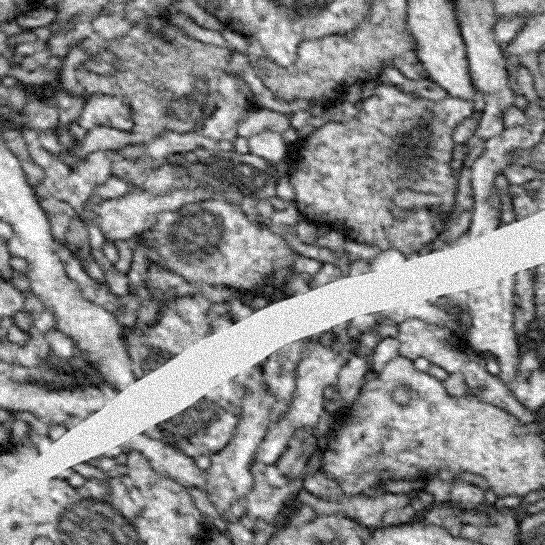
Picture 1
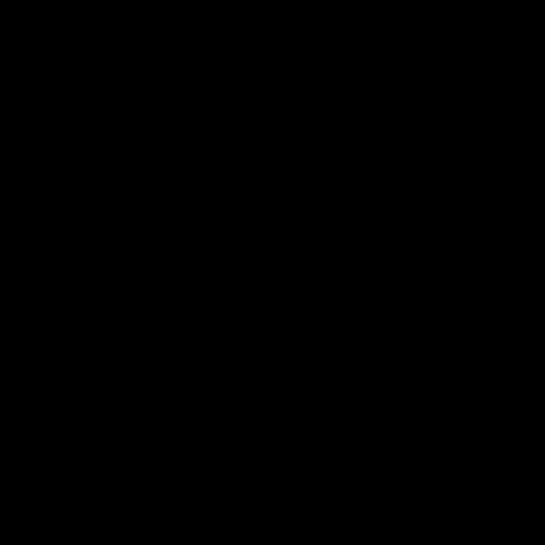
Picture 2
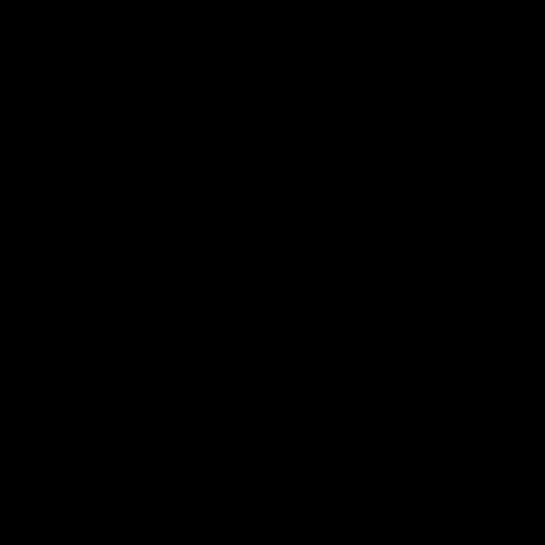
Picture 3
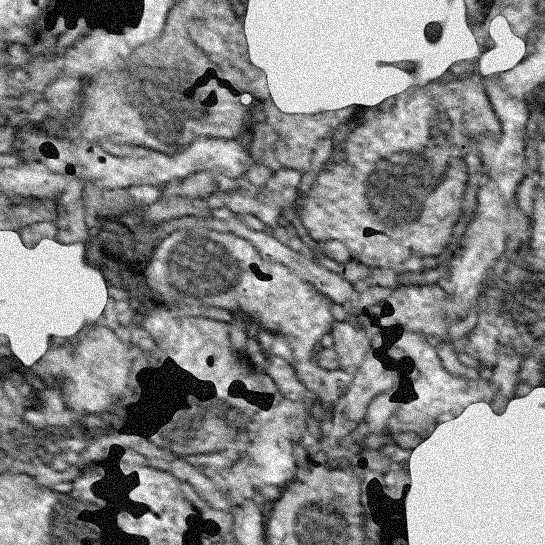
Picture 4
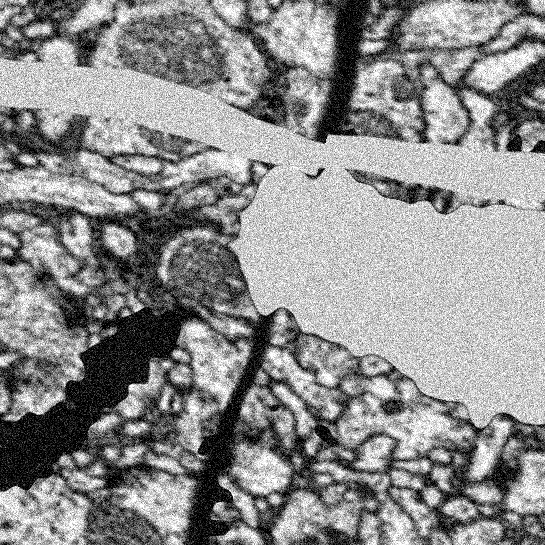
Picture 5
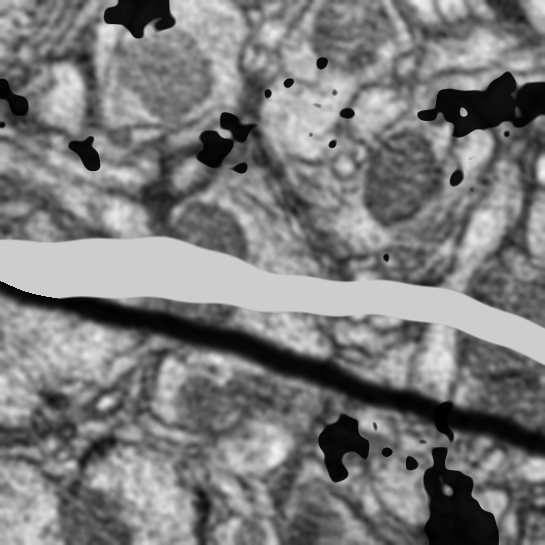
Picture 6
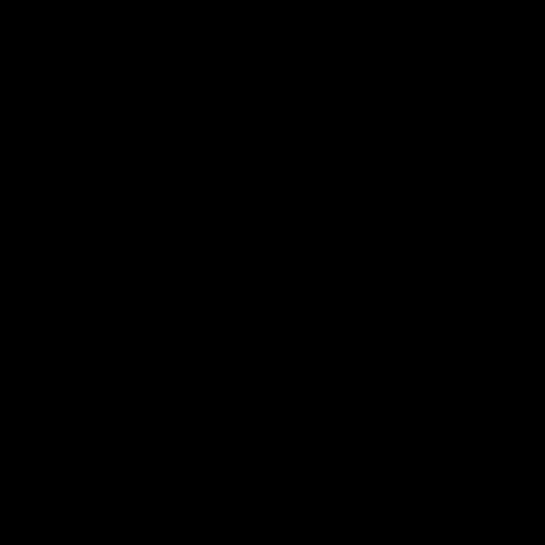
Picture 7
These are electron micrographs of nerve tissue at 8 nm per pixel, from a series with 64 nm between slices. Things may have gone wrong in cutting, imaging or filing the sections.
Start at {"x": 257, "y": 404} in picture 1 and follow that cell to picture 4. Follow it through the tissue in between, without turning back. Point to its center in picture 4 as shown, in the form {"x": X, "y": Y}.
{"x": 218, "y": 462}

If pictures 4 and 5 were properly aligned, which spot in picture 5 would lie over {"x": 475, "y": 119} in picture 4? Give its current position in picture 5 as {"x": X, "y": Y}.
{"x": 440, "y": 108}

